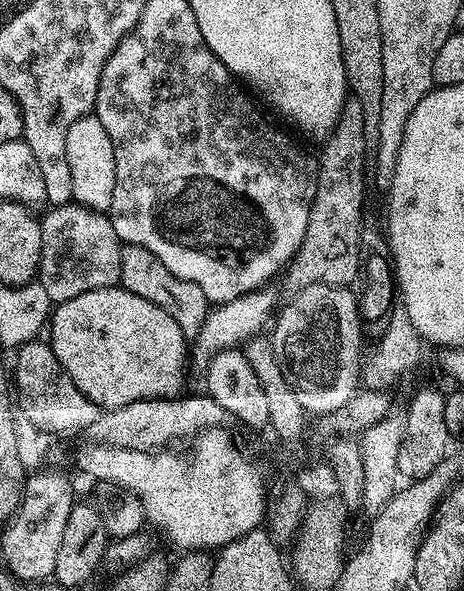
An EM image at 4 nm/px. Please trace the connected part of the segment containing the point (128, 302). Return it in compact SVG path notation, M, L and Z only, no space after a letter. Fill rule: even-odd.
M122 287L98 289L97 291L85 291L85 295L77 295L77 299L58 302L58 304L54 306L49 318L49 333L50 329L51 337L49 336L49 344L52 351L57 355L63 372L69 375L69 379L73 379L75 386L78 387L94 405L98 405L100 410L106 411L116 409L117 407L125 407L125 403L148 401L154 397L173 397L182 390L179 388L183 385L183 356L185 356L186 353L188 356L189 353L188 338L183 336L183 332L177 327L177 323L173 323L173 317L171 315L165 311L161 311L161 307L149 303L147 299L141 299L141 295L133 295L133 291Z

